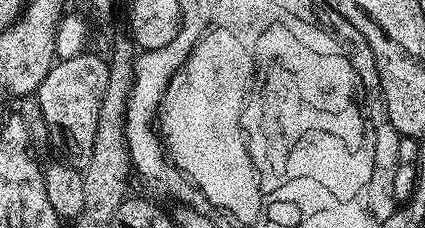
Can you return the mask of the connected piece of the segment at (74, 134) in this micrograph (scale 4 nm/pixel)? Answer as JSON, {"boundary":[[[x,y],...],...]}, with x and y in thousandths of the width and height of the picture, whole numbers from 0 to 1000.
{"boundary":[[[195,232],[165,259],[139,254],[118,316],[94,355],[85,404],[89,487],[108,553],[118,627],[155,680],[151,715],[172,737],[200,737],[216,693],[219,601],[226,583],[228,504],[235,496],[238,434],[256,355],[252,263],[231,241]]]}

